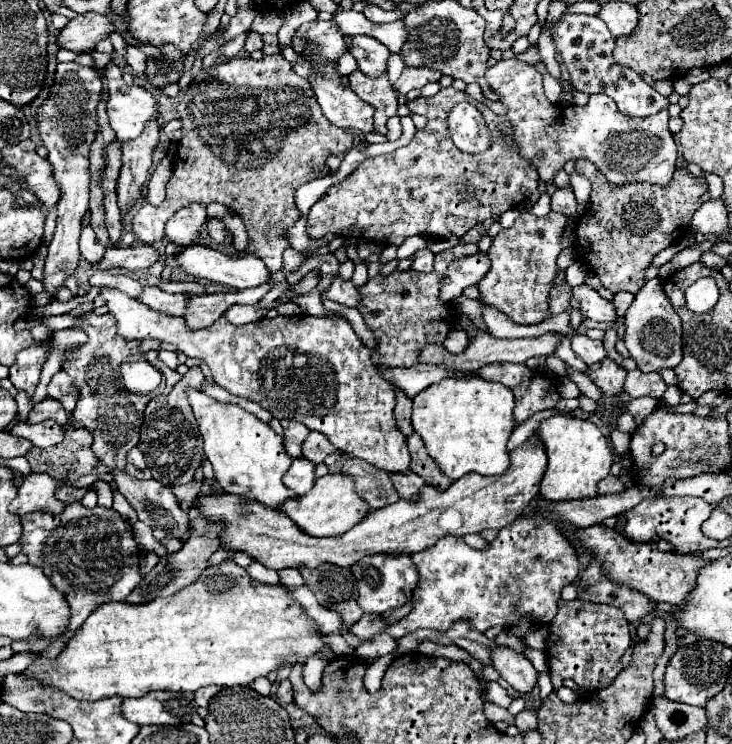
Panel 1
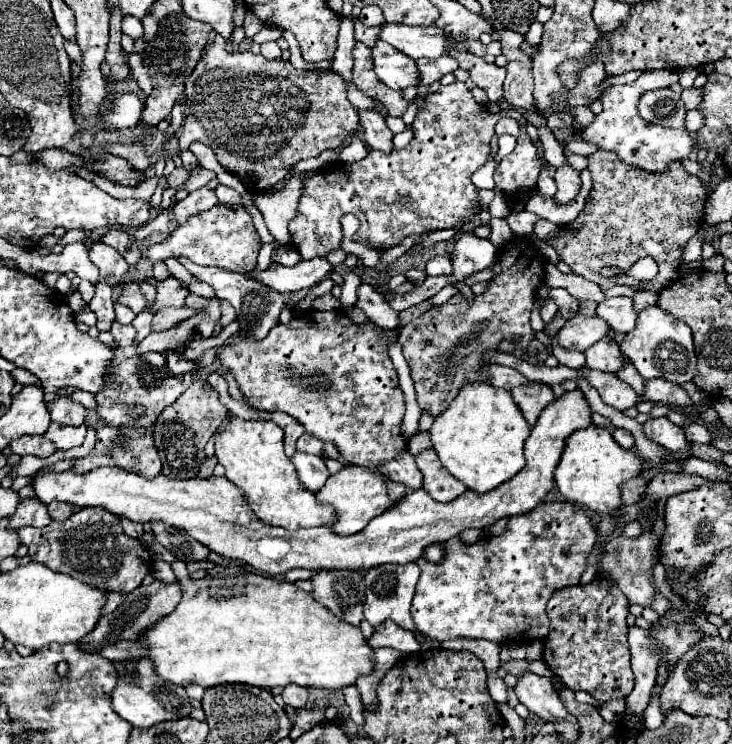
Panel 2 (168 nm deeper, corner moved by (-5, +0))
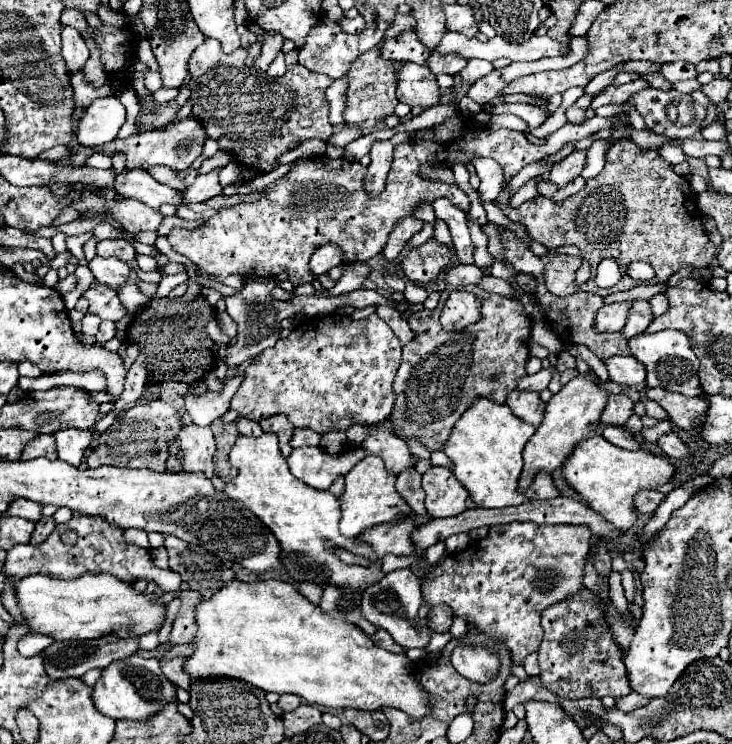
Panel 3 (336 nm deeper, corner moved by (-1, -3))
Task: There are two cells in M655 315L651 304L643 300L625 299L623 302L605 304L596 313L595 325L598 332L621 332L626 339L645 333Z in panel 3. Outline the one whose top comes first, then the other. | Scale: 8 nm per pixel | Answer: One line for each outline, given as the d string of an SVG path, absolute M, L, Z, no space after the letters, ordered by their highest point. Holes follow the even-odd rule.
M625 299L623 302L605 304L596 313L595 325L598 332L621 332L629 318L629 312L633 309L635 299Z
M635 301L621 334L624 335L626 339L631 339L637 336L637 334L645 333L649 326L652 325L654 317L655 315L653 314L651 304L648 301Z

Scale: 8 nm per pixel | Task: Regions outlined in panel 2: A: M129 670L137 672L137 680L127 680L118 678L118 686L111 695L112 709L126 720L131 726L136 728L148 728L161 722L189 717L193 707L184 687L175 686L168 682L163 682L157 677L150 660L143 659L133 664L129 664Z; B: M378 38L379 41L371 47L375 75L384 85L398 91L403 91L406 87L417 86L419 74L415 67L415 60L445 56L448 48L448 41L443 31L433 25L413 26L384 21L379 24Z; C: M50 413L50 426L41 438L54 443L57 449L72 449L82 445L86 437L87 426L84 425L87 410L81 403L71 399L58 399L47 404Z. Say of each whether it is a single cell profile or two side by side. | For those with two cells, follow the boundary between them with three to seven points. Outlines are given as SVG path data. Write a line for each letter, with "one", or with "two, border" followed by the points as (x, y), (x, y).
A: one
B: two, border (379, 40), (387, 42), (414, 60)
C: two, border (51, 422), (76, 426), (83, 424)

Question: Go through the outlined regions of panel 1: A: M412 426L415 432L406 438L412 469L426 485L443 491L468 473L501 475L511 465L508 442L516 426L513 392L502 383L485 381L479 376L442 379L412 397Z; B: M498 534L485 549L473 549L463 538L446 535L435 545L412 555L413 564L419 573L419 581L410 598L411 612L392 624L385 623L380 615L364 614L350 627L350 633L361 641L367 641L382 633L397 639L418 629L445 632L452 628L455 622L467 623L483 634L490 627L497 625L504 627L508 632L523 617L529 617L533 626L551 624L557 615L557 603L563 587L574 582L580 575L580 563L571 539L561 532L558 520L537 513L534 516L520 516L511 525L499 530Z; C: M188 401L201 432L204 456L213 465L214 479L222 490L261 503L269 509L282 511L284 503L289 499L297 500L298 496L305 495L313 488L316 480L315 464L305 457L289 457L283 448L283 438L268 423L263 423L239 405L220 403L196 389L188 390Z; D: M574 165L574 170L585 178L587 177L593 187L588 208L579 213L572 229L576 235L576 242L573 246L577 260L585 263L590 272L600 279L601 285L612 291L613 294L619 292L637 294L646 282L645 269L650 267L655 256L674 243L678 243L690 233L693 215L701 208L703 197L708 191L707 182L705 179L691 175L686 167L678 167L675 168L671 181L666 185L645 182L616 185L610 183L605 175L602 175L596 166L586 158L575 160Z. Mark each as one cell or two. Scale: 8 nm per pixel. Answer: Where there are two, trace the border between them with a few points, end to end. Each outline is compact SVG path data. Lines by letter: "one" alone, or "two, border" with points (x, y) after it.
A: two, border (415, 431), (422, 440), (428, 455), (451, 482)
B: one
C: two, border (293, 459), (281, 479), (288, 488), (298, 495)
D: one

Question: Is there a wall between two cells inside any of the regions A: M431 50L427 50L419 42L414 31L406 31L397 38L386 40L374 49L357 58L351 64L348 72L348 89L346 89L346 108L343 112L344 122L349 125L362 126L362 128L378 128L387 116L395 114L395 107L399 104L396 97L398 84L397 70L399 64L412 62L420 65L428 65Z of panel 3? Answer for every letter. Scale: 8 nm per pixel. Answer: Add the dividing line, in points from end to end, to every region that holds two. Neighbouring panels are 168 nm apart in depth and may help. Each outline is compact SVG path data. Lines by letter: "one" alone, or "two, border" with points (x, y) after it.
A: two, border (380, 44), (382, 56), (387, 59), (393, 59), (398, 64)

